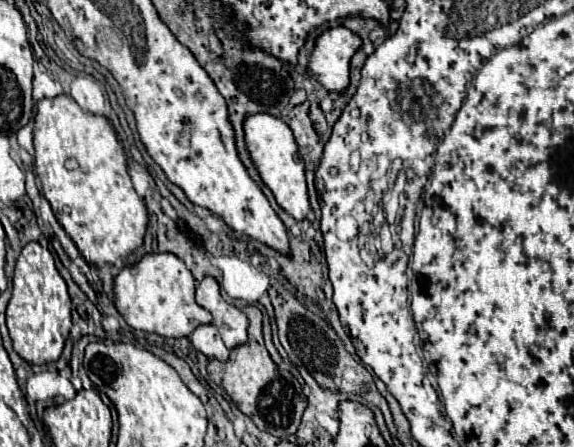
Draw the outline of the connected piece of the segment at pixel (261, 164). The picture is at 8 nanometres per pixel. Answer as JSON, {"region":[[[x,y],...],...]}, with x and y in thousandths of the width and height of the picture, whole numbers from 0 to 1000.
{"region":[[[434,255],[434,264],[427,264],[423,273],[423,295],[437,362],[448,376],[455,403],[476,430],[483,456],[514,492],[528,492],[538,479],[531,367],[524,367],[524,353],[517,345],[521,336],[503,282],[490,264],[476,264],[472,255]]]}

